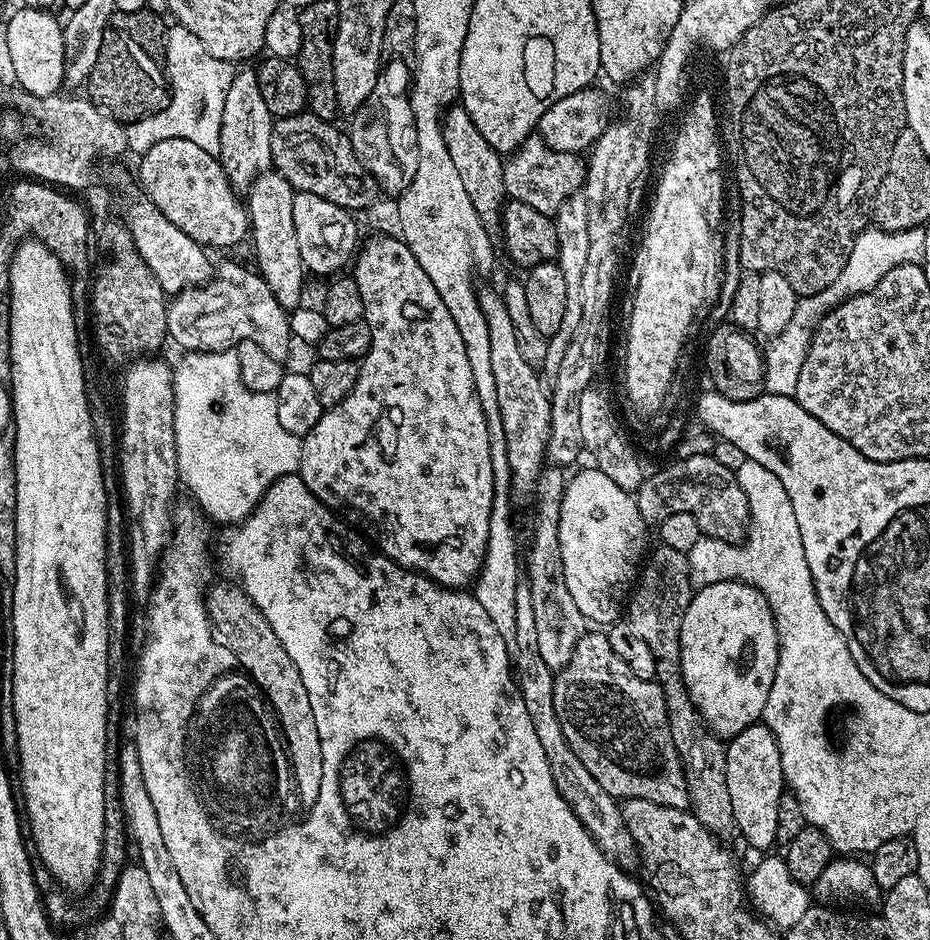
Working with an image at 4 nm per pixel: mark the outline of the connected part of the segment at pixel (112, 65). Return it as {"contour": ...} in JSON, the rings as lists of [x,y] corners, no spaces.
{"contour":[[[151,10],[141,12],[113,11],[102,38],[102,50],[98,62],[94,62],[92,77],[86,88],[91,99],[113,121],[125,125],[135,124],[163,112],[170,99],[170,81],[164,62],[164,41],[166,24],[163,24]]]}

